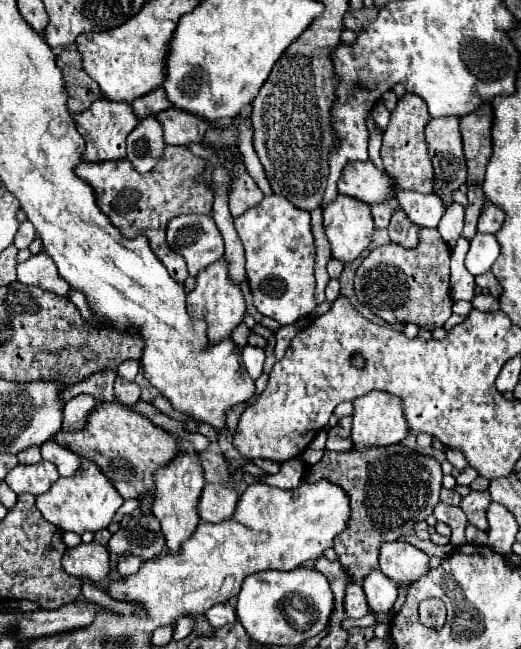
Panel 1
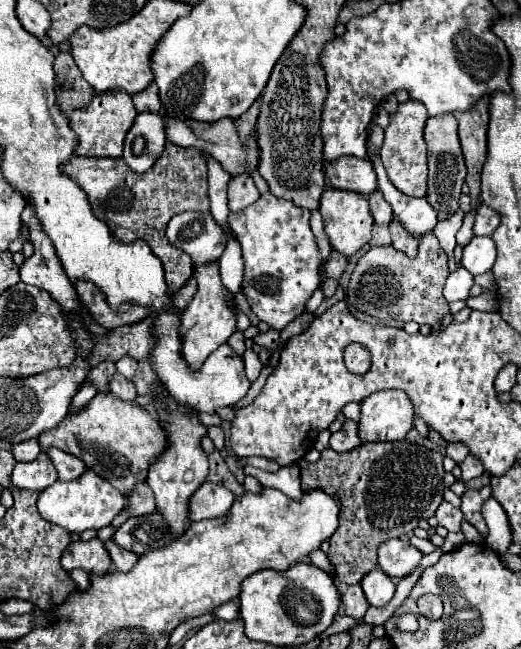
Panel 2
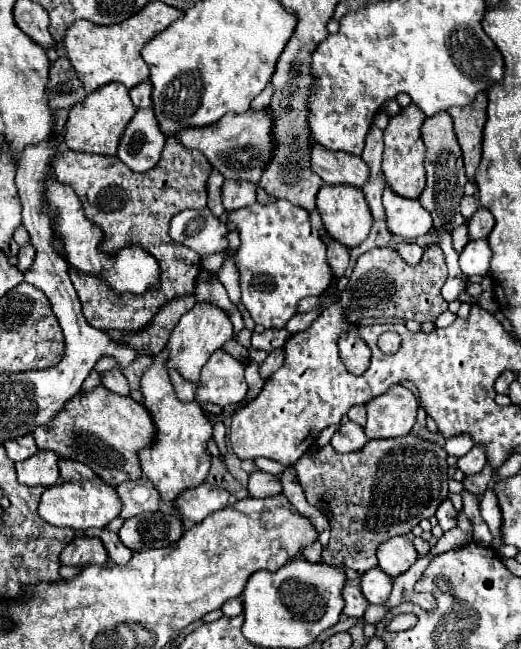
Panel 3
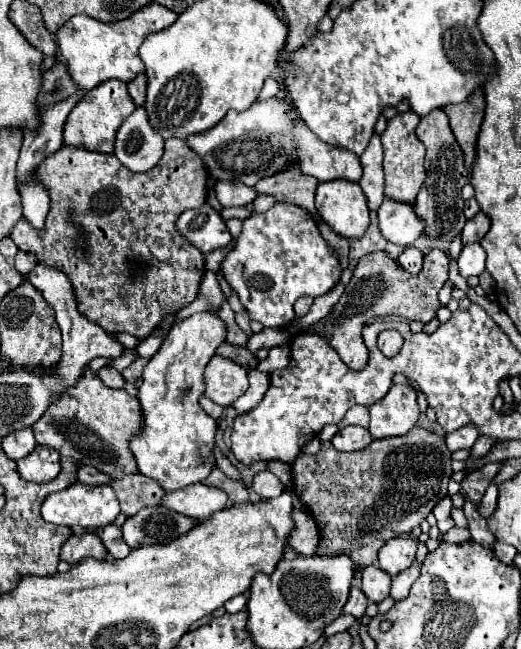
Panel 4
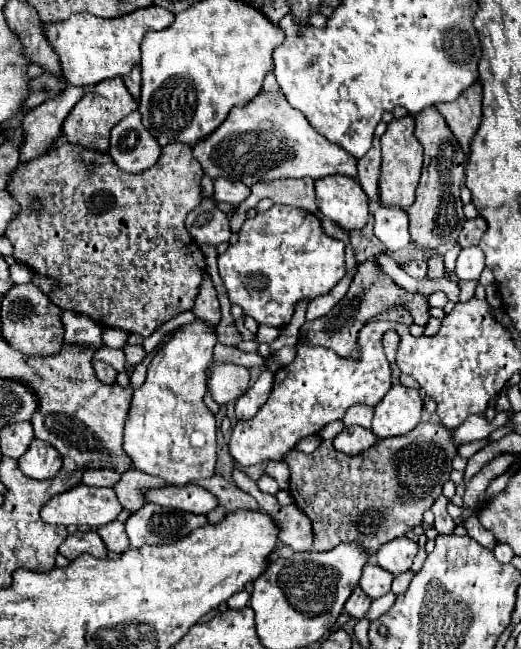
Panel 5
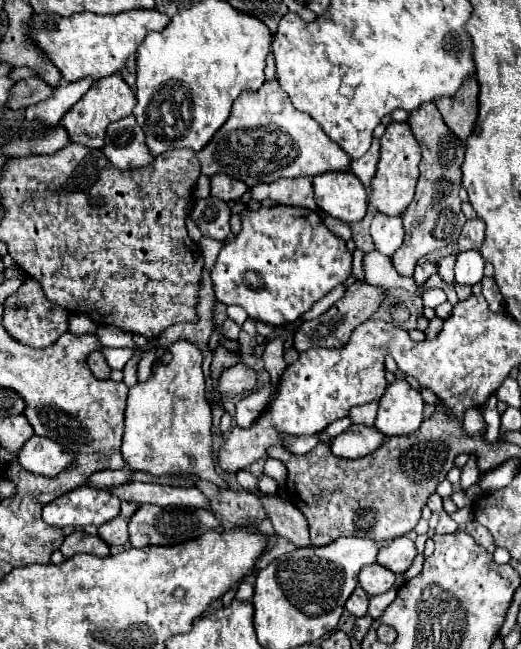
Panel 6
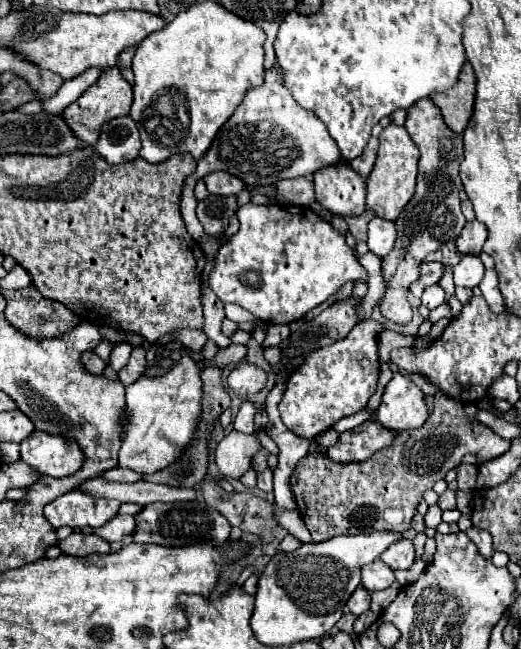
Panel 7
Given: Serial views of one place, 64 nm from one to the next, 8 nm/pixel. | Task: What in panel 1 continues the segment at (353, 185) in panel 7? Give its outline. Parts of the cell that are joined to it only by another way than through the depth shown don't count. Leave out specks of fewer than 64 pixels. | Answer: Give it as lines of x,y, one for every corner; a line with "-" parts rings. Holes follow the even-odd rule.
338,194
322,208
322,214
332,256
344,264
354,262
372,242
374,222
370,206
362,204
362,200
350,200
350,196

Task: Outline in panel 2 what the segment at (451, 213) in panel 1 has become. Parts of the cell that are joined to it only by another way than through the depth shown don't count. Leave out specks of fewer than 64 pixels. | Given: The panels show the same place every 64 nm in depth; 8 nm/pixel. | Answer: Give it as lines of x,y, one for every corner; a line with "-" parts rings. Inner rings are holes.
458,210
458,212
452,214
448,220
438,222
436,228
434,228
434,234
436,234
440,246
442,246
442,250
444,250
446,256
448,256
448,270
450,270
450,272
454,272
454,268
458,266
456,260
454,260
454,248
456,248
456,238
454,238
454,236
456,236
458,228
462,226
462,218
464,218
464,212

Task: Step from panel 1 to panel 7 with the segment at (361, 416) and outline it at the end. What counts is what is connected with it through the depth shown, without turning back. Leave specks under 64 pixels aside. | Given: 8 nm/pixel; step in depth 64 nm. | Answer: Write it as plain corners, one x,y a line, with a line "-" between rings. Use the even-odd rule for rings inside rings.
394,374
382,396
382,404
376,410
376,420
386,428
404,432
420,428
428,420
430,412
424,402
422,390
404,374

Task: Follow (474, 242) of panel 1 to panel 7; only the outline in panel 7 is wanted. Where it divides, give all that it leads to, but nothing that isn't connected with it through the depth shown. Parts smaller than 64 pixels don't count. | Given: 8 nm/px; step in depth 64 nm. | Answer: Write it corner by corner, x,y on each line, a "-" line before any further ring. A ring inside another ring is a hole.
464,256
464,260
452,270
454,270
454,284
464,288
476,288
484,276
484,264
476,256

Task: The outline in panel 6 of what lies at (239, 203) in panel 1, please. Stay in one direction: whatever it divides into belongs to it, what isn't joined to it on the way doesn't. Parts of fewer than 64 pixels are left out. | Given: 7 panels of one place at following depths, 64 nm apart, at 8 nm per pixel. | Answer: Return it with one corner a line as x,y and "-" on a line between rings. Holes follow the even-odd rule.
218,174
214,178
210,178
210,188
212,188
212,194
216,198
222,198
226,202
230,200
236,200
236,198
242,198
248,190
246,184
242,184
240,180
234,180
226,174

